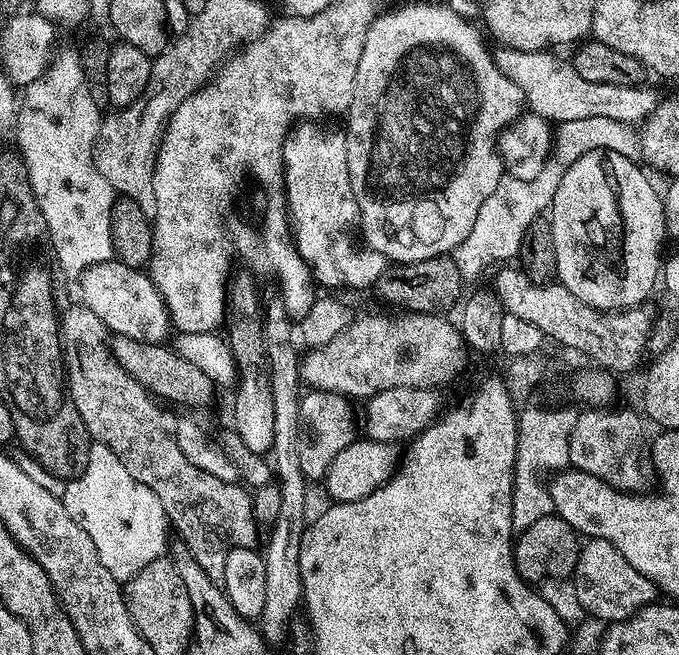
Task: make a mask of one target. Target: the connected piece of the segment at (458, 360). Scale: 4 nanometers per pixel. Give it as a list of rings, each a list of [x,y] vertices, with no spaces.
[[[414,312],[400,314],[397,320],[388,316],[364,316],[361,320],[353,319],[341,332],[335,333],[321,348],[316,348],[308,357],[304,356],[300,365],[301,381],[309,389],[321,392],[333,392],[339,396],[367,398],[382,390],[395,388],[435,389],[435,384],[444,384],[460,372],[464,360],[460,357],[462,337],[459,327],[448,321],[444,314]]]

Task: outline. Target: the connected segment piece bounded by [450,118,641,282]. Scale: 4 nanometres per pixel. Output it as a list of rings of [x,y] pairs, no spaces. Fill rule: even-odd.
[[[578,118],[574,122],[559,125],[554,136],[559,143],[549,155],[542,174],[529,180],[505,175],[498,182],[494,194],[490,194],[490,198],[482,202],[482,210],[478,210],[478,218],[474,218],[474,227],[470,234],[466,234],[466,238],[462,238],[460,245],[450,254],[458,266],[458,274],[466,282],[478,279],[491,264],[500,266],[519,257],[522,234],[530,230],[530,222],[551,209],[554,194],[558,194],[558,182],[562,182],[562,174],[566,174],[568,167],[578,158],[582,158],[582,154],[604,147],[634,161],[641,159],[639,131],[626,122],[614,122],[614,118]]]

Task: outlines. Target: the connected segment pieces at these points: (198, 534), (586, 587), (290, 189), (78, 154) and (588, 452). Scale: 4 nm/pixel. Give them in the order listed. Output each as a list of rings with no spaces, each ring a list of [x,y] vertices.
[[[77,306],[63,313],[60,342],[64,349],[68,394],[78,414],[82,414],[89,437],[95,443],[106,445],[138,482],[158,495],[171,529],[179,534],[179,541],[194,555],[206,576],[223,585],[228,551],[234,545],[251,548],[257,543],[258,525],[252,513],[249,489],[239,483],[222,482],[186,458],[176,437],[177,413],[172,413],[171,407],[162,406],[159,399],[122,370],[112,353],[109,330],[94,310]]]
[[[595,538],[589,539],[581,547],[574,583],[578,602],[584,607],[585,613],[607,622],[628,620],[638,609],[653,603],[658,596],[658,589],[650,582],[650,578],[638,574],[638,570],[634,570],[634,566],[630,566],[630,562],[618,554],[613,544]]]
[[[301,122],[295,125],[284,139],[284,200],[288,204],[292,243],[296,245],[300,257],[308,263],[313,281],[321,289],[371,289],[386,267],[384,256],[365,246],[358,239],[360,207],[358,202],[354,202],[350,170],[346,166],[347,141],[347,135],[343,131],[335,132],[332,128],[323,128],[320,122]]]
[[[75,51],[65,56],[57,55],[44,71],[44,76],[23,89],[18,104],[15,127],[20,132],[21,147],[28,157],[36,194],[41,207],[51,224],[56,241],[55,263],[68,276],[79,278],[87,268],[113,259],[112,250],[112,207],[116,205],[118,193],[98,174],[92,151],[100,133],[102,119],[101,105],[94,102],[92,91],[88,88],[82,74],[79,55]]]
[[[616,407],[584,410],[588,412],[577,415],[570,434],[568,462],[575,471],[590,474],[616,492],[640,494],[654,484],[650,436],[644,433],[645,421],[639,411]]]

